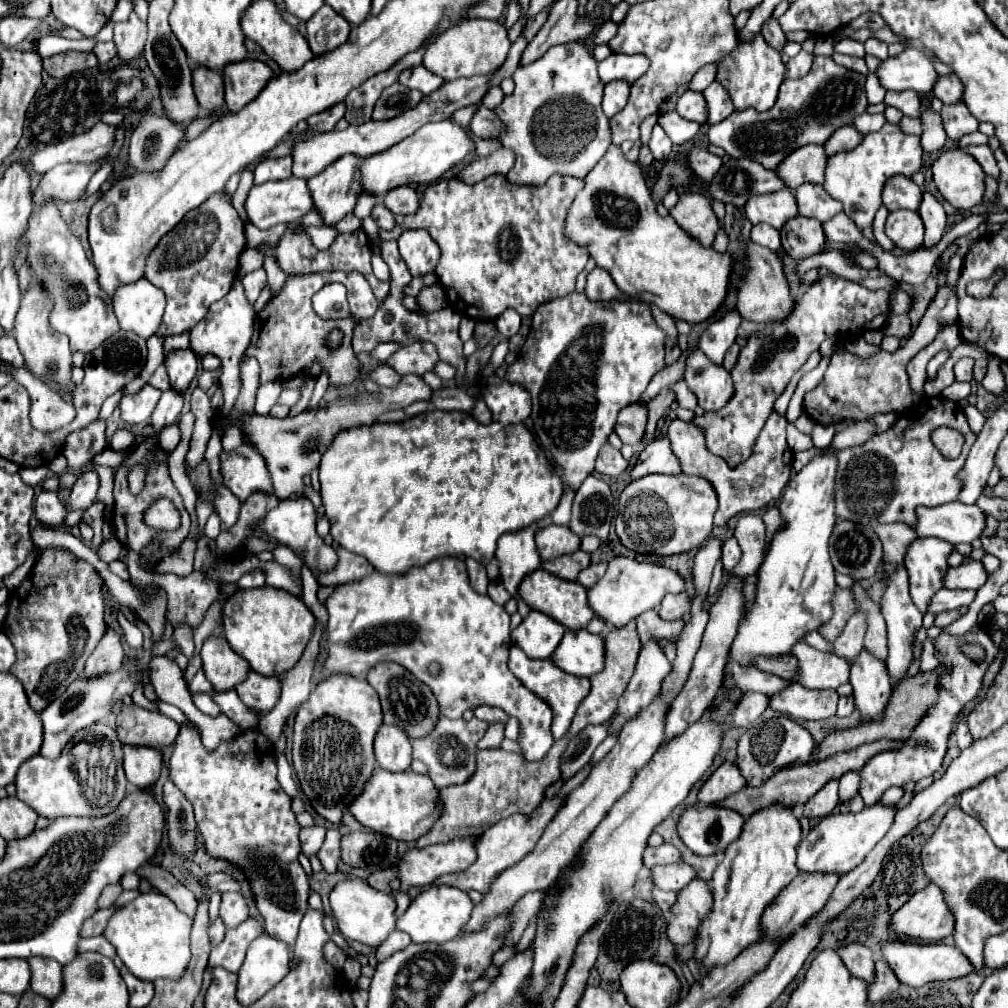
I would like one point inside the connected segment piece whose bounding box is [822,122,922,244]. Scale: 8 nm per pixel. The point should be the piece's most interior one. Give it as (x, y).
(855, 177)

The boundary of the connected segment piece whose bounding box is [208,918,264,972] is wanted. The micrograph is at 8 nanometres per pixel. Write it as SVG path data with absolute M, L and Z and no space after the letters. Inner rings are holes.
M246 918L236 928L226 930L224 940L212 948L208 964L210 966L222 966L230 972L238 972L248 944L258 936L264 936L262 922L258 922L256 918Z

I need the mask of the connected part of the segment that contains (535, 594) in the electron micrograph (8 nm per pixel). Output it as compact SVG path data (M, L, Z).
M544 568L534 570L532 574L524 576L524 580L518 586L518 594L520 598L538 612L544 612L548 616L552 616L554 620L560 620L560 624L564 624L570 630L580 630L586 628L586 624L594 618L592 610L588 608L588 600L586 600L586 590L582 588L580 582L568 582L568 580L560 580L554 574L546 572Z

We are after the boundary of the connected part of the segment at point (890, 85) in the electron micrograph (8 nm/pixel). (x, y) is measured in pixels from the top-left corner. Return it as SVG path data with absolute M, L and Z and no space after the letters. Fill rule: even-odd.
M906 48L894 58L886 58L876 68L876 76L886 90L916 90L932 96L932 84L936 82L936 70L932 66L932 52L926 48Z

